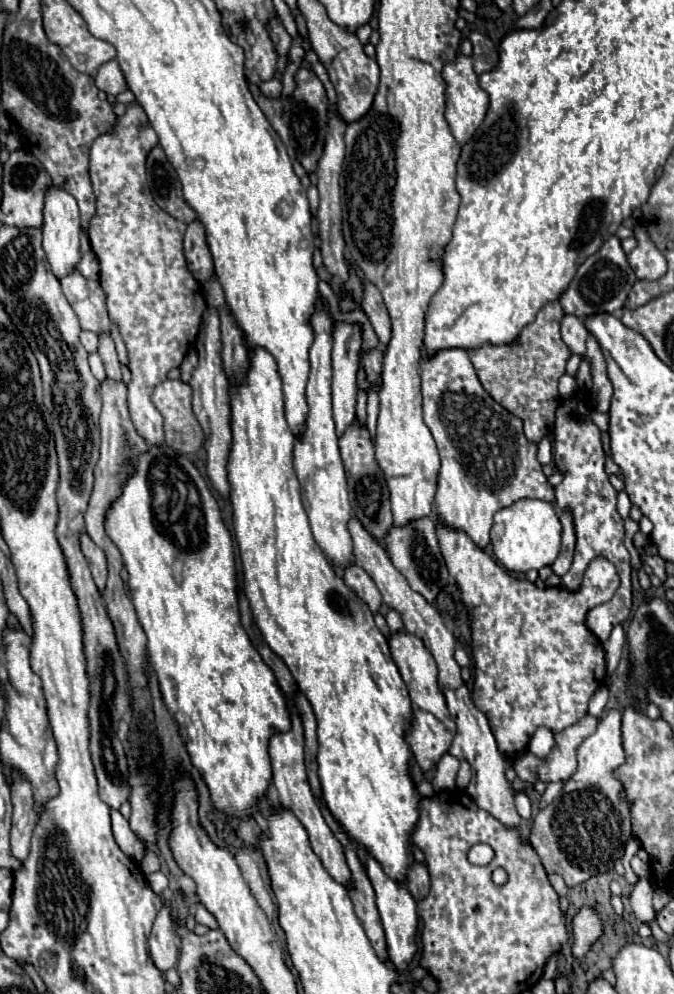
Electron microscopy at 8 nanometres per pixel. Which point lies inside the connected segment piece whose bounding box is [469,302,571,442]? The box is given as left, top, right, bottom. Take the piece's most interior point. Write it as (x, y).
(523, 378)

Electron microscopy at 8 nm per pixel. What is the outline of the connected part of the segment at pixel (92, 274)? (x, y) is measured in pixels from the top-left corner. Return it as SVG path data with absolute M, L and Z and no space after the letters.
M85 252L81 262L79 262L79 272L87 280L97 280L99 278L99 260L95 258L93 252Z

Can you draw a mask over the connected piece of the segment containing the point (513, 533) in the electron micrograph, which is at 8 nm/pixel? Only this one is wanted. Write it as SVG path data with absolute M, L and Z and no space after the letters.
M531 498L499 510L493 518L491 544L499 564L503 564L509 572L529 572L551 566L561 550L561 522L557 510L549 502Z

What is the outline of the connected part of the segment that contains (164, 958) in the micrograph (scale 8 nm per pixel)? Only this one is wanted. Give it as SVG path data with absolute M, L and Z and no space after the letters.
M169 906L161 908L161 912L153 924L153 932L149 936L149 954L161 974L175 968L175 964L177 964L179 946L177 946L175 924L173 924Z

